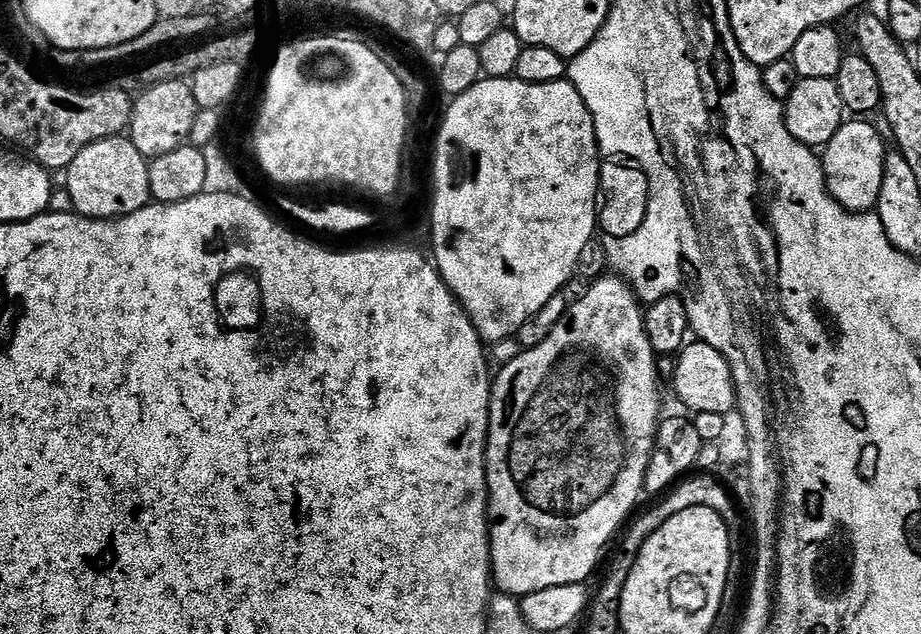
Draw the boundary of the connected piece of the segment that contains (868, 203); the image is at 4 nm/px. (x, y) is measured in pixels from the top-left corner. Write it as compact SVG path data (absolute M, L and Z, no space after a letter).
M867 119L850 120L841 123L840 129L823 145L822 180L829 196L846 211L871 213L880 203L886 147L879 130L867 124Z

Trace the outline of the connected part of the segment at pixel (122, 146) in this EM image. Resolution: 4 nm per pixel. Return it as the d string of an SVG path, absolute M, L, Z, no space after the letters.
M127 135L108 136L105 140L87 144L66 169L71 207L79 215L93 216L95 220L114 220L118 216L134 214L150 202L148 166L149 161Z

